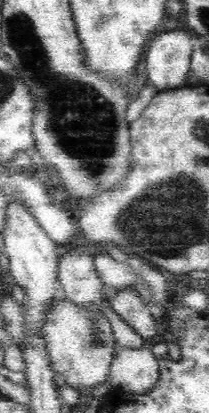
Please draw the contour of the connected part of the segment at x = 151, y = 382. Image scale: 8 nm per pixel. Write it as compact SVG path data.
M151 347L118 348L115 351L109 380L114 391L125 391L133 395L150 393L160 379L159 363Z

